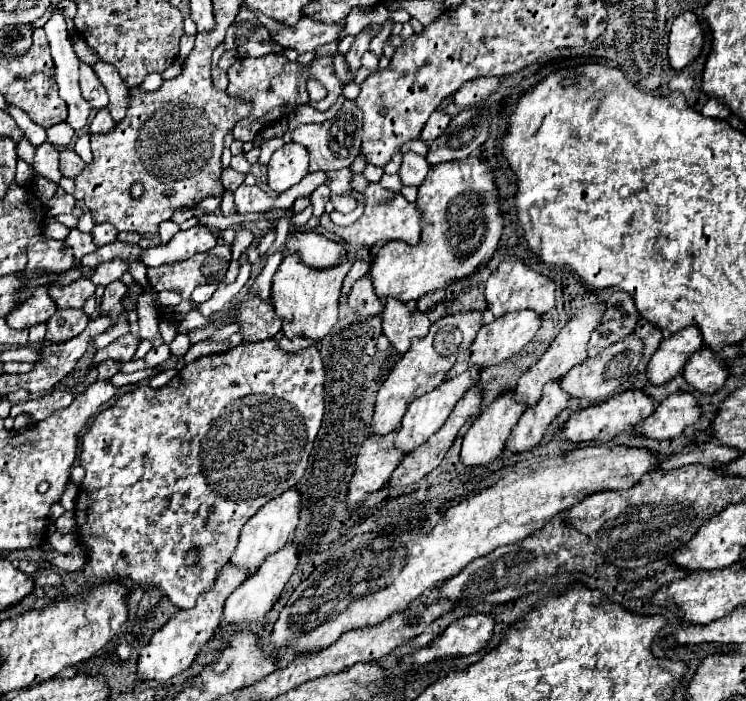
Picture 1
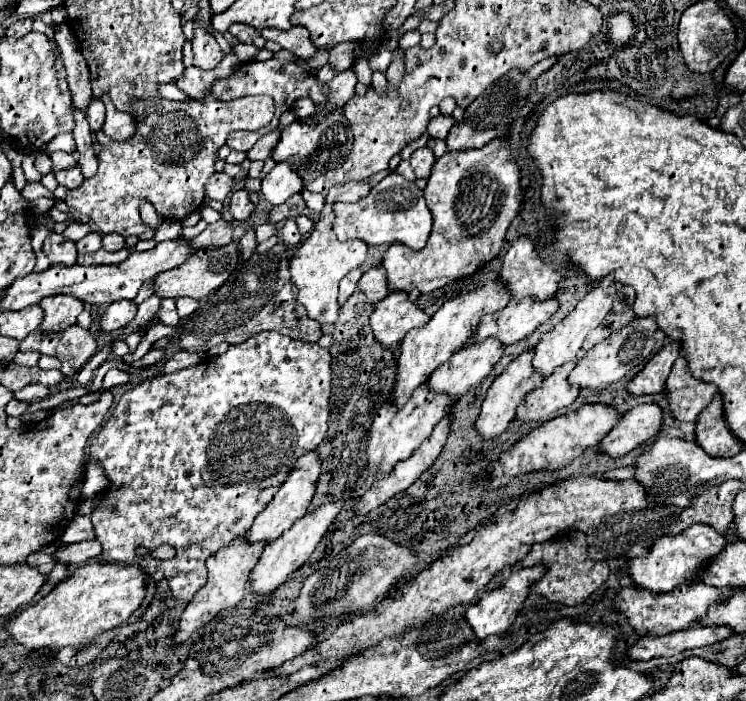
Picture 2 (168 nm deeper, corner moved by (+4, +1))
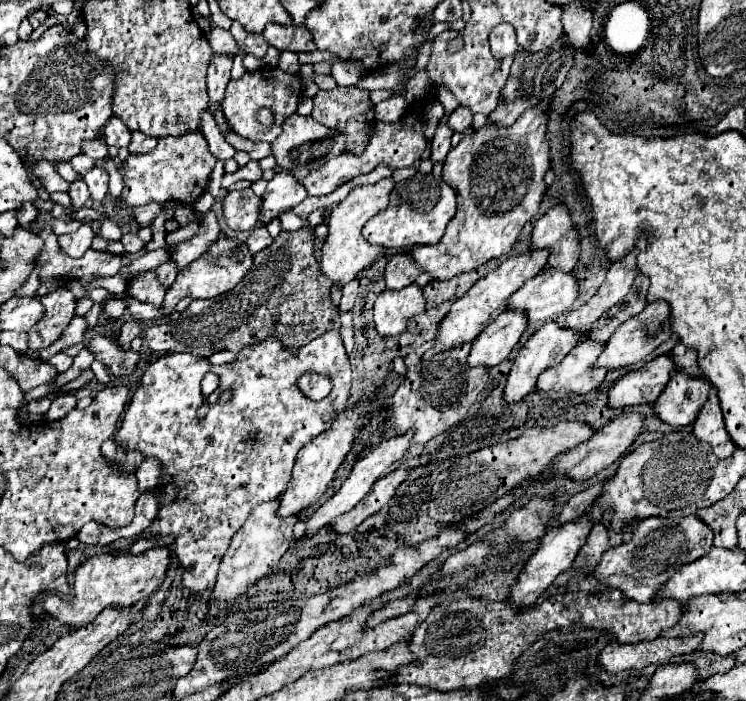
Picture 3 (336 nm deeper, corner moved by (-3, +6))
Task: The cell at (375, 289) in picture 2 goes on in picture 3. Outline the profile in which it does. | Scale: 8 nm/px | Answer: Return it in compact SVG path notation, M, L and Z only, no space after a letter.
M398 253L386 263L386 269L384 269L386 289L402 289L402 287L414 283L420 273L422 271L418 267L414 267L408 253Z

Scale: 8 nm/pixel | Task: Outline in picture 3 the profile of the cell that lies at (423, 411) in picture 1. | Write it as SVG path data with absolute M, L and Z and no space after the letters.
M504 311L472 341L472 349L466 357L466 365L494 367L502 363L516 347L524 329L526 323L520 311Z

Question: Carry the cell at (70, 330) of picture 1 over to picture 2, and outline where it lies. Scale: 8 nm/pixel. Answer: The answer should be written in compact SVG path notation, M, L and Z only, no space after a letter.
M77 324L55 334L41 334L39 330L31 332L19 344L19 351L47 352L49 356L63 360L61 374L65 376L65 380L77 374L81 366L97 352L97 340L93 338L93 334Z

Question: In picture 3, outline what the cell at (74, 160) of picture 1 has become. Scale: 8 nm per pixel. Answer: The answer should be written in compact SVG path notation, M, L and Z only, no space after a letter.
M76 179L76 181L72 181L68 193L70 193L72 203L74 203L76 207L82 207L82 205L90 199L90 191L88 191L88 185L84 183L84 179Z

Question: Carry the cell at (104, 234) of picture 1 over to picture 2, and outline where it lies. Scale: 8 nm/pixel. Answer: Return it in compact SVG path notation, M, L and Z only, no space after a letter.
M105 234L103 236L103 248L107 252L117 252L117 250L125 248L125 238L121 234Z

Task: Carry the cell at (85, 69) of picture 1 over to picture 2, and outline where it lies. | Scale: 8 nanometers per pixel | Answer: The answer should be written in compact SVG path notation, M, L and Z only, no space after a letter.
M91 100L91 106L89 106L89 112L87 112L87 120L89 120L89 126L93 132L99 132L105 124L105 106L103 102L99 100Z

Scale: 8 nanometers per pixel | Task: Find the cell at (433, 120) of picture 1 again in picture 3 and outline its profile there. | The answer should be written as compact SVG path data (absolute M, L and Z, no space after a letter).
M458 107L454 113L450 113L448 117L448 127L452 131L464 131L472 125L472 111L468 111L468 107Z

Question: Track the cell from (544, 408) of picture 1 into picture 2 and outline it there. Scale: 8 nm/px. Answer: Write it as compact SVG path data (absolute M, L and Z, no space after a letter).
M577 362L563 364L549 378L545 378L539 388L529 392L529 396L525 396L523 404L517 408L517 420L541 420L547 414L559 412L573 404L581 392L581 388L567 382L567 376L575 364Z

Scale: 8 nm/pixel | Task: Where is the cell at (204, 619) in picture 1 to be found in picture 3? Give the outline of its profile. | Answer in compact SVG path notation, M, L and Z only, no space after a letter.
M278 501L272 503L262 503L256 505L242 529L232 537L222 561L220 561L220 571L216 577L216 585L212 589L212 599L214 601L232 601L244 591L248 591L252 585L256 585L258 579L268 575L280 561L280 557L288 551L288 547L294 541L294 525L298 517L288 517L282 519L276 515Z

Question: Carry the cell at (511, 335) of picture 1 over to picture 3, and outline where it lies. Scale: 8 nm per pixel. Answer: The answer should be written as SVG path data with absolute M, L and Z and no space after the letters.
M546 269L508 299L508 309L526 311L528 325L536 325L566 313L576 301L578 285L574 273Z

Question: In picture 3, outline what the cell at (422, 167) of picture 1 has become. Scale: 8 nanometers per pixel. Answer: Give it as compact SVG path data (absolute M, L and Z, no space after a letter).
M440 125L434 133L432 139L432 153L430 153L430 161L432 163L442 163L444 157L450 151L450 137L452 137L452 129L448 125Z

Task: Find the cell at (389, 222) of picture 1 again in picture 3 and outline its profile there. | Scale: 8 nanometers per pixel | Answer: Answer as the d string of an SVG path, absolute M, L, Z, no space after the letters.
M416 173L410 179L404 179L394 185L390 193L390 203L386 209L376 213L364 227L362 235L382 247L406 249L412 245L436 245L444 235L448 221L456 213L454 189L442 181L442 177Z

